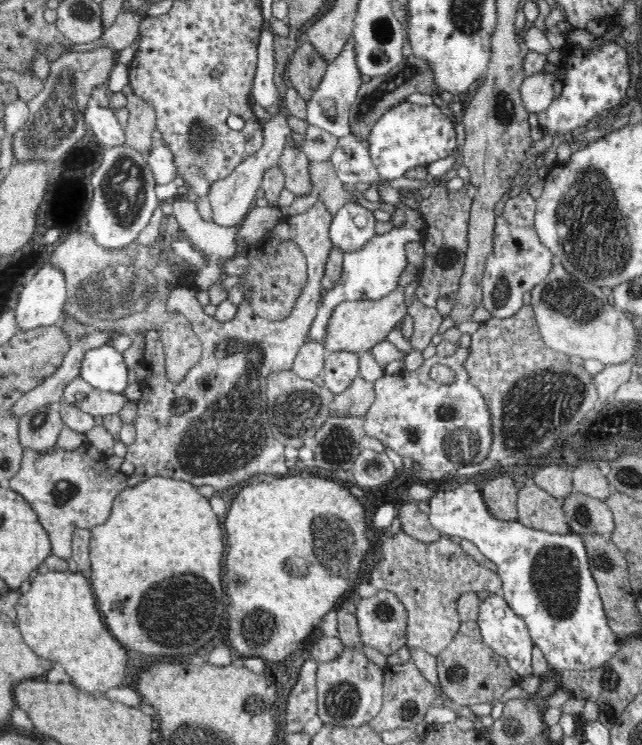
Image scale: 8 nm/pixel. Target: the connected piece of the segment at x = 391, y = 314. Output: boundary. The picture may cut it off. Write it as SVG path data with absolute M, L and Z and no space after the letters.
M408 264L408 274L404 274L404 286L398 286L389 296L381 300L346 301L340 302L329 312L328 326L325 330L323 347L327 353L333 351L370 352L378 342L384 342L388 334L397 326L398 322L407 319L407 303L405 290L412 282L416 282L418 268Z

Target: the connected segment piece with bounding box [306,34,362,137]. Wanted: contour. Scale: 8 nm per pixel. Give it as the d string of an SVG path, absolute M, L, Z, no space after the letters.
M354 37L346 39L342 50L334 57L326 68L324 78L318 83L317 89L306 105L307 121L310 125L318 125L337 137L348 136L350 132L349 110L357 97L362 78L356 59L354 59Z

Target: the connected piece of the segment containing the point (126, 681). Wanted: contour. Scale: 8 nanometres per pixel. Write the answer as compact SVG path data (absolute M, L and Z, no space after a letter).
M48 569L48 572L36 572L34 576L30 576L28 590L22 592L16 602L16 620L18 620L17 629L22 632L26 644L38 656L64 668L74 686L93 695L103 695L109 688L128 686L134 680L134 675L130 674L128 668L126 648L116 640L102 621L92 587L82 573L52 572Z

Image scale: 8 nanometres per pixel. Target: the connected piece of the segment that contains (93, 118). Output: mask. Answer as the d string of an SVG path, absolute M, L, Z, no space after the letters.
M91 101L85 106L83 114L85 114L83 116L85 124L95 134L101 146L111 147L126 144L124 129L118 123L113 108L104 108Z

